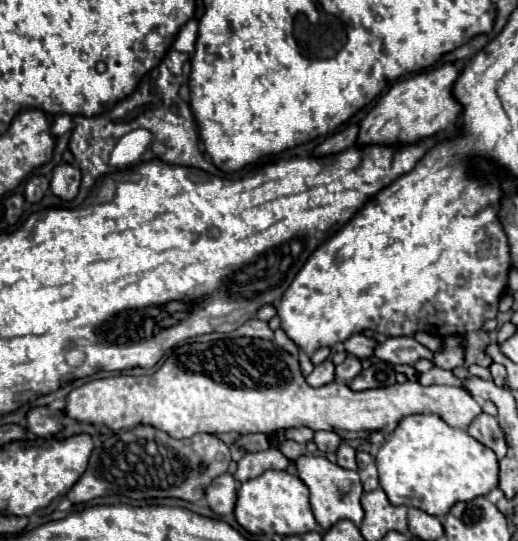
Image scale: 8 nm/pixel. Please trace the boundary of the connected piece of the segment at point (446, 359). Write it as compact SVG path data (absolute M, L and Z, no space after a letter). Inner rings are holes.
M449 335L442 338L444 347L434 353L434 365L442 367L442 369L460 367L464 363L464 355L466 355L466 349L461 346L464 339L465 337L462 335Z

